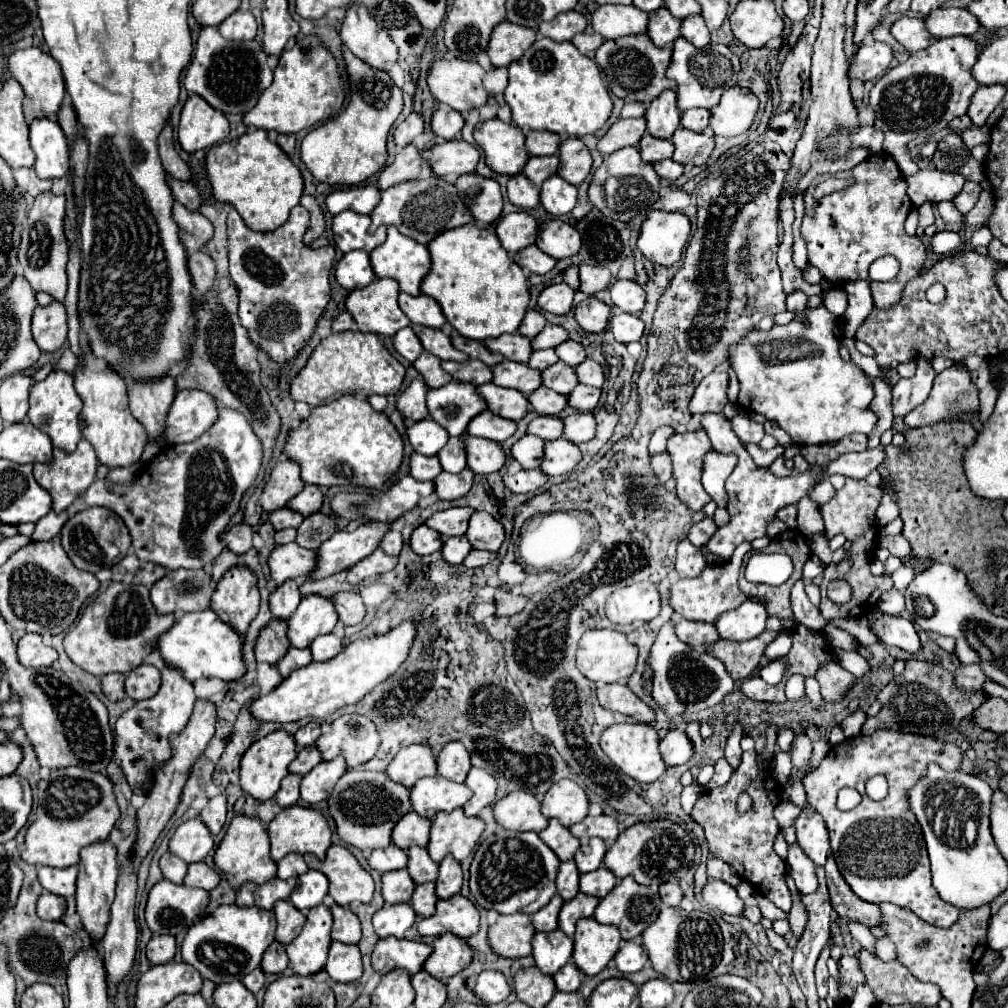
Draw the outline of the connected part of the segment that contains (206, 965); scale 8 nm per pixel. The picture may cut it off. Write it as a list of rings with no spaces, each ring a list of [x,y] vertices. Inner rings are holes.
[[[236,904],[218,906],[212,914],[196,922],[182,940],[182,960],[194,966],[202,978],[212,980],[214,984],[242,980],[246,972],[252,972],[260,966],[264,950],[274,942],[276,920],[272,910],[262,908],[240,908]]]

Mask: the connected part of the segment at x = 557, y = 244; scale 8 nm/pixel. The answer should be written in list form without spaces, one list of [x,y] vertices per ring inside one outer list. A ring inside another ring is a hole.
[[[548,220],[538,226],[536,246],[546,252],[548,256],[560,260],[574,256],[580,250],[580,236],[578,230],[562,220]]]

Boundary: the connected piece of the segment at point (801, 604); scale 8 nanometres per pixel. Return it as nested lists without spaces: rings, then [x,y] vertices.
[[[801,578],[791,589],[790,601],[793,615],[800,623],[816,630],[824,629],[827,622],[806,596],[805,585]]]

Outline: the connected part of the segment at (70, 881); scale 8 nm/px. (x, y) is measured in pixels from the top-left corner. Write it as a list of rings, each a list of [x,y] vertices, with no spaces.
[[[44,866],[38,870],[38,880],[40,884],[62,898],[70,898],[76,892],[76,876],[78,876],[78,866],[70,868],[50,868]]]

